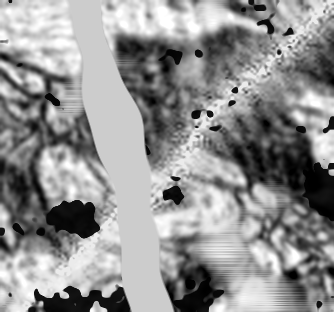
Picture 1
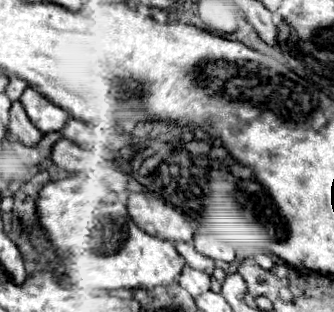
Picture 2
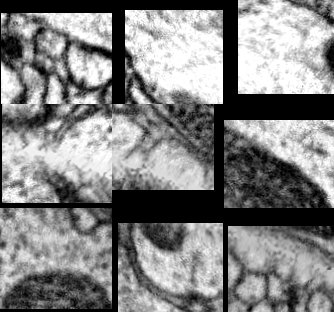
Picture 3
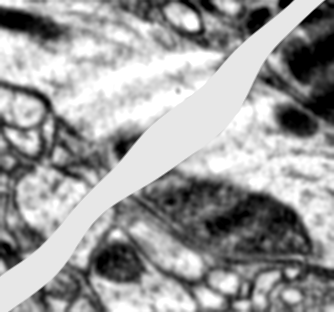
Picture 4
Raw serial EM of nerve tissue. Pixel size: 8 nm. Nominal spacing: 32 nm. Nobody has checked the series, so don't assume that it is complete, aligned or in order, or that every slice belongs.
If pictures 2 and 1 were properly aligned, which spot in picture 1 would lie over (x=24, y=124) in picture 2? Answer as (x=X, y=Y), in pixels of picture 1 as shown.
(x=13, y=91)

